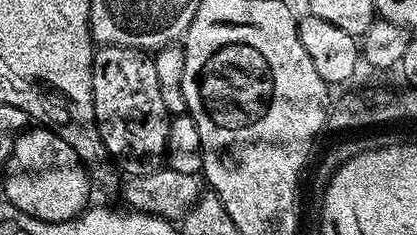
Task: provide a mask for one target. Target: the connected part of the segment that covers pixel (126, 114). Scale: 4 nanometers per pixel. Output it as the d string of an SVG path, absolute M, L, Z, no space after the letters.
M99 46L91 65L91 75L95 116L108 155L120 167L123 165L131 176L160 169L167 153L171 118L165 100L161 100L154 57L146 50L128 46Z

